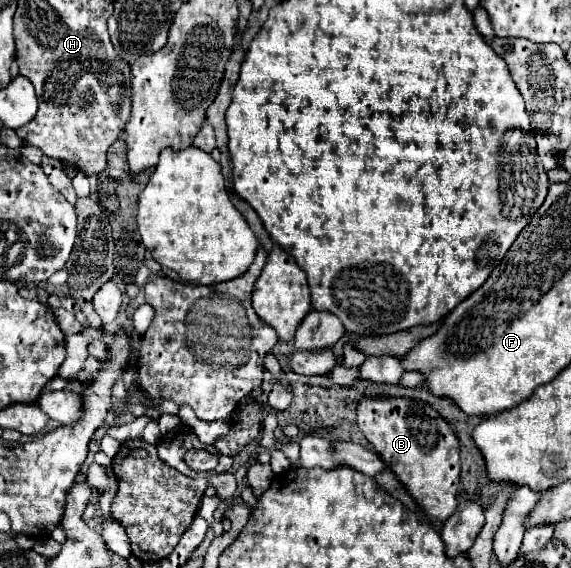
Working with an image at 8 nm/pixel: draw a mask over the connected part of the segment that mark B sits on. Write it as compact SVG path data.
M364 395L356 409L356 423L364 437L374 445L374 451L386 459L390 471L402 479L422 511L430 517L446 521L456 511L456 493L460 487L460 439L454 427L428 403L408 397L372 397Z

